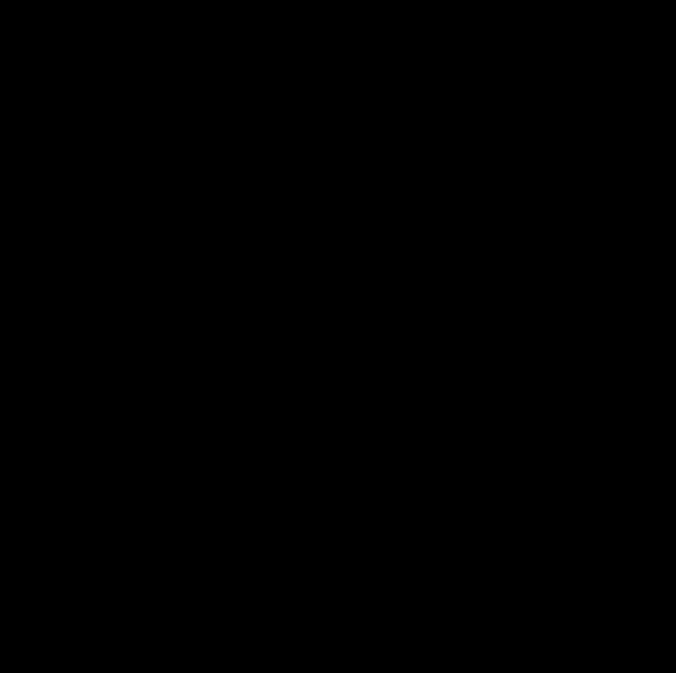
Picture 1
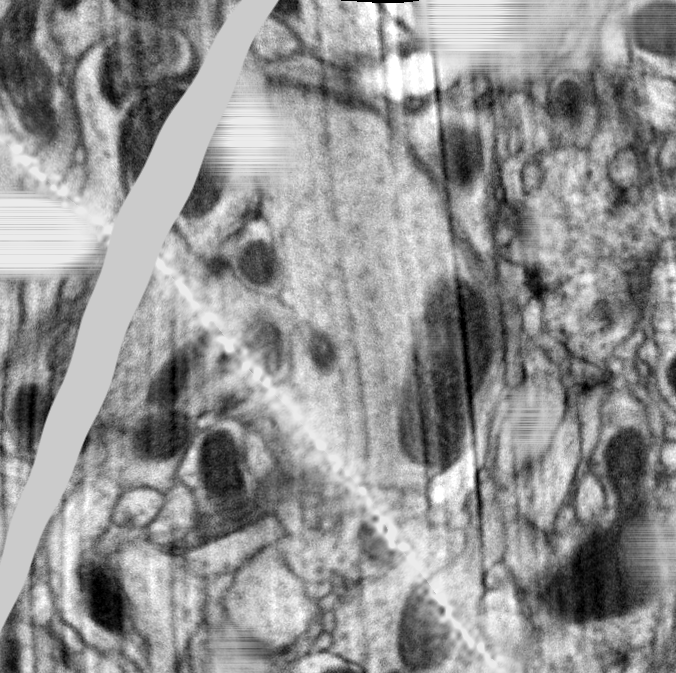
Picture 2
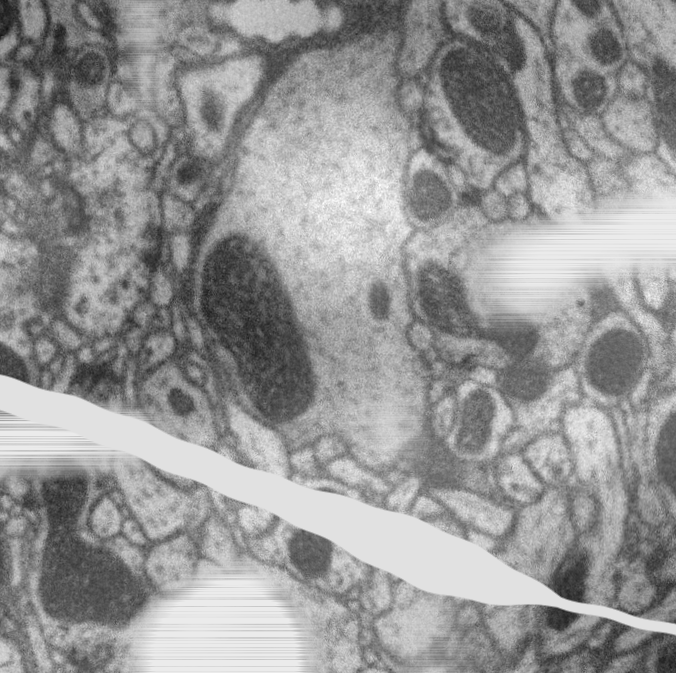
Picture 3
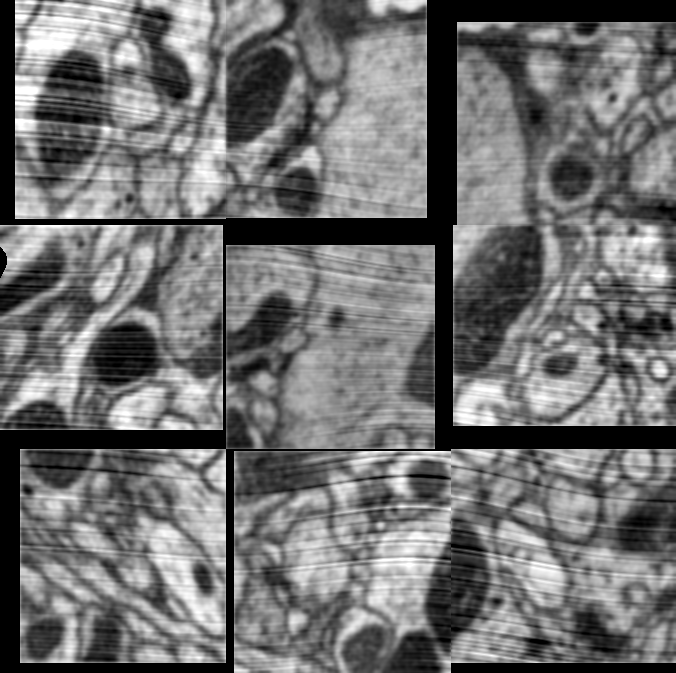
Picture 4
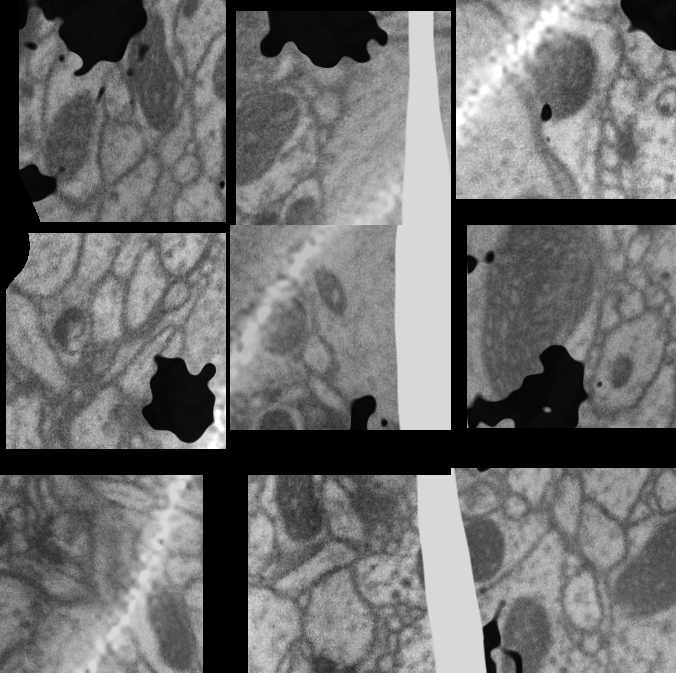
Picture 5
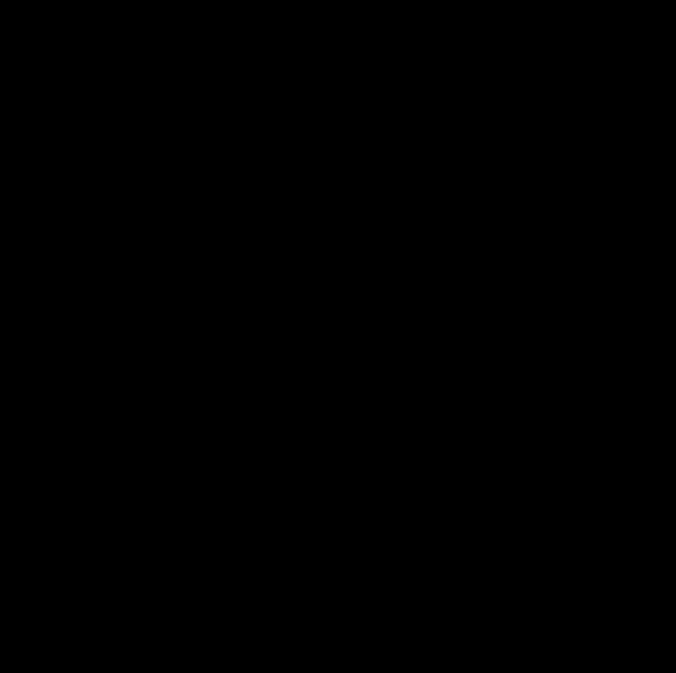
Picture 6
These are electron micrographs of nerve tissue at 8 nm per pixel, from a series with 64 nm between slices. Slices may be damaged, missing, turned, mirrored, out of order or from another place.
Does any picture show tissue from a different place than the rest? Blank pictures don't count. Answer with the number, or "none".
none

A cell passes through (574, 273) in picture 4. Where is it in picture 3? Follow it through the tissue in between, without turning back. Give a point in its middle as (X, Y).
(175, 214)

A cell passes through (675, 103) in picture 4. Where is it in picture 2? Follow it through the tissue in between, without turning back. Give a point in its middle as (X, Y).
(537, 126)

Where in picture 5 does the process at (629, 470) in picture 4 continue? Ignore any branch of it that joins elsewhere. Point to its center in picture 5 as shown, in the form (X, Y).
(668, 489)

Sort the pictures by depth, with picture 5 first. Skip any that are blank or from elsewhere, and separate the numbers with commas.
5, 2, 3, 4

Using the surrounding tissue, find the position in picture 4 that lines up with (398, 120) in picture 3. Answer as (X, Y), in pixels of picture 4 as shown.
(332, 114)

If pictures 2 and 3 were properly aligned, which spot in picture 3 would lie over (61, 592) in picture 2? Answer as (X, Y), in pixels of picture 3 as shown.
(611, 578)

